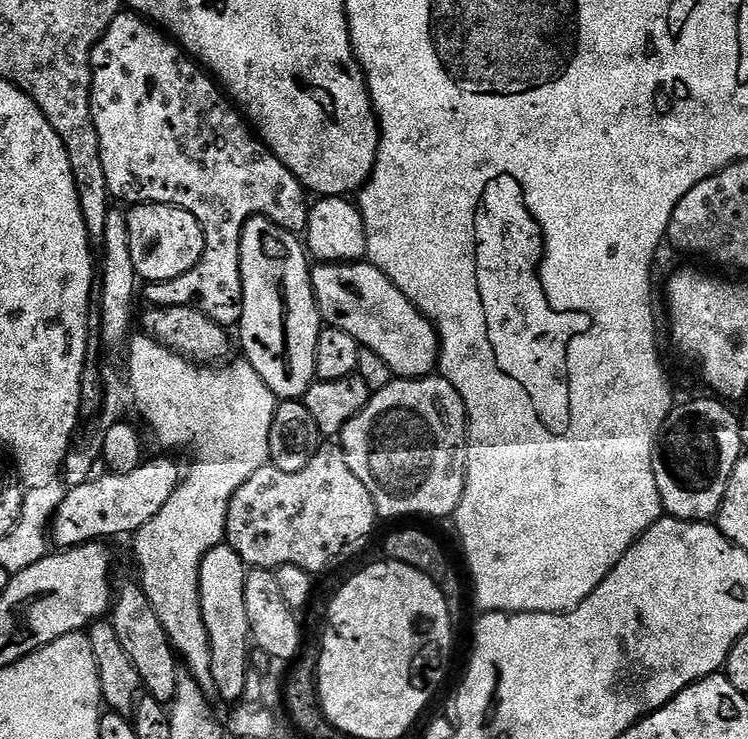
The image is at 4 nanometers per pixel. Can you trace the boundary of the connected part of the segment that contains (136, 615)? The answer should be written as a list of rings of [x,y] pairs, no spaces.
[[[135,579],[124,580],[121,584],[119,581],[115,585],[110,619],[130,662],[134,662],[134,667],[138,670],[147,695],[153,696],[160,704],[171,705],[176,699],[176,687],[182,675],[182,664],[162,622],[158,622],[158,614],[150,598],[146,598],[143,588]]]

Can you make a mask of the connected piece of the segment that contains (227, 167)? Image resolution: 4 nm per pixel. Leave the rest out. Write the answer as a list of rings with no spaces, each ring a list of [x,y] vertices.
[[[131,10],[117,14],[92,51],[92,121],[94,130],[98,130],[102,171],[106,173],[106,186],[113,201],[121,200],[124,206],[173,204],[190,210],[204,231],[204,256],[198,266],[170,282],[145,283],[142,288],[145,305],[186,306],[219,324],[239,325],[244,301],[240,269],[242,230],[253,216],[264,216],[288,232],[305,231],[310,200],[296,175],[286,170],[254,134],[219,83],[157,25]]]

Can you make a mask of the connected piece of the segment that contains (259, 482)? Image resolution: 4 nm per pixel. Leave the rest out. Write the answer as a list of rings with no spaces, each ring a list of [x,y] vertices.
[[[328,442],[318,449],[314,458],[310,458],[307,466],[297,472],[278,470],[270,462],[254,470],[254,474],[250,474],[250,478],[234,490],[234,498],[230,498],[224,539],[248,568],[275,570],[282,566],[298,566],[319,574],[326,571],[343,552],[362,543],[375,530],[376,523],[378,517],[370,490],[366,490],[366,486],[358,482],[354,470],[350,470],[350,462],[346,462],[346,454],[339,443]]]

